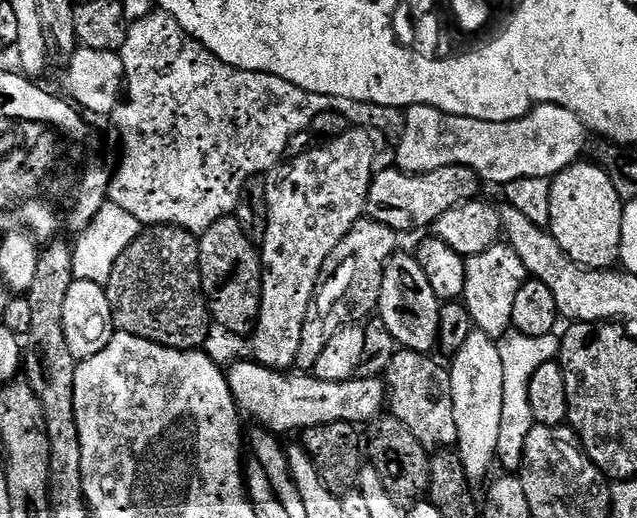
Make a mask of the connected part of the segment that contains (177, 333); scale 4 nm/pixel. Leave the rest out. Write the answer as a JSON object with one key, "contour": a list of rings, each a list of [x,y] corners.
{"contour":[[[151,226],[143,229],[142,234],[116,260],[111,279],[105,288],[108,304],[112,308],[115,331],[140,336],[144,340],[152,340],[156,344],[177,350],[205,347],[212,319],[202,291],[198,238],[189,230],[182,230],[178,226]]]}

